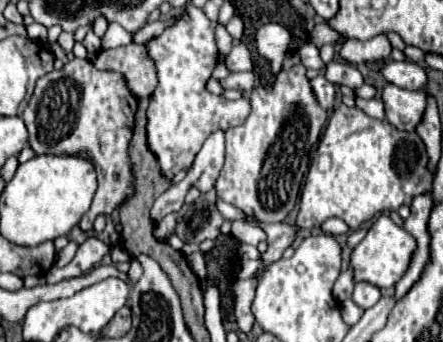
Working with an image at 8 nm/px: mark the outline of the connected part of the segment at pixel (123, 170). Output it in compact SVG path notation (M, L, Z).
M85 59L69 61L61 71L51 71L43 75L35 85L35 91L23 111L23 121L29 131L29 145L35 151L35 155L45 155L45 153L47 155L77 155L87 161L93 161L99 189L87 213L111 213L131 193L133 173L131 173L127 149L129 149L129 141L133 133L135 111L137 111L137 99L127 89L125 79L113 71L99 71Z

